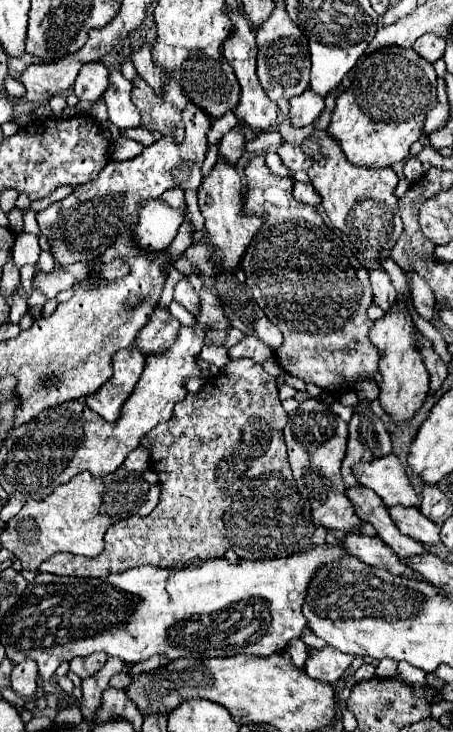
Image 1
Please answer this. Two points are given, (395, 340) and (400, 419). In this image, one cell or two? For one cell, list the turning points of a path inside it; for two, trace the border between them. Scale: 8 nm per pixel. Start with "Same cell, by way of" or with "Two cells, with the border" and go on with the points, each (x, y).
Same cell, by way of (395, 401)

